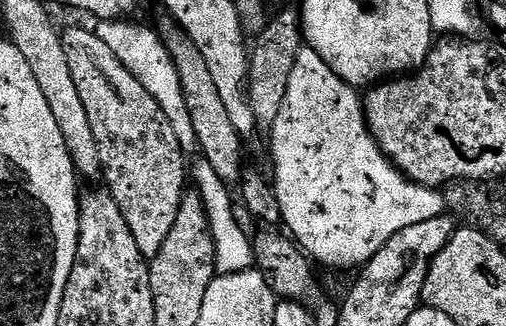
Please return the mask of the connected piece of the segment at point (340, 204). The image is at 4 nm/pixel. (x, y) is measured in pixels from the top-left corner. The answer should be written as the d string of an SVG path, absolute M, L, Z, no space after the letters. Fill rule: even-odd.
M304 46L298 52L297 62L293 66L293 71L289 74L288 91L285 92L280 115L277 116L274 128L269 132L269 138L271 138L271 158L275 161L273 187L276 198L280 202L282 225L291 229L287 229L290 237L298 243L303 253L316 263L319 261L323 266L336 266L339 270L347 270L350 266L362 268L366 266L367 261L372 256L381 252L381 248L385 248L385 244L389 244L389 240L393 240L393 236L397 236L397 232L409 228L412 224L421 224L424 220L433 220L433 216L441 216L448 209L446 197L438 189L418 186L416 182L408 180L396 166L391 165L391 161L385 157L379 145L375 143L375 137L372 136L371 129L367 127L367 117L363 115L360 91L356 87L350 86L345 80L341 80L341 76L337 76L337 72L333 72L333 68L329 68L329 64L325 64L321 56L311 47Z

